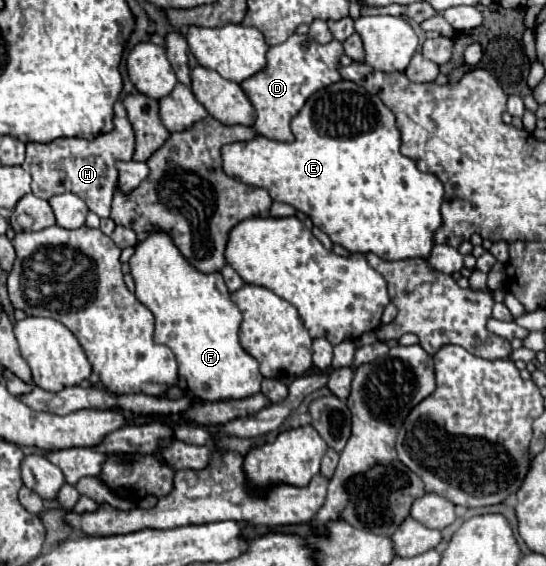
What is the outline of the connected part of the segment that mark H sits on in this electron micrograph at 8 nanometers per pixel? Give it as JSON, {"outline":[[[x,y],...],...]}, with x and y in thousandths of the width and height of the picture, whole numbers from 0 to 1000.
{"outline":[[[211,207],[211,224],[200,235],[178,239],[170,249],[156,246],[101,246],[93,253],[49,253],[49,288],[42,295],[57,306],[60,345],[93,352],[108,341],[137,341],[148,348],[163,373],[181,383],[200,383],[203,355],[214,330],[211,284],[240,284],[247,246],[233,207]]]}

